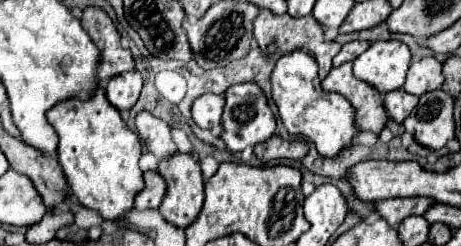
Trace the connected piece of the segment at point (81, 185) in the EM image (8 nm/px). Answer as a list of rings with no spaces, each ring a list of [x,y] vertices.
[[[96,89],[88,101],[68,99],[64,103],[58,103],[56,107],[52,107],[48,111],[48,121],[52,123],[52,127],[56,129],[56,133],[60,137],[58,161],[64,169],[66,181],[68,181],[72,193],[76,195],[76,199],[84,207],[98,211],[104,221],[112,221],[112,223],[122,221],[124,215],[134,207],[134,197],[144,189],[142,171],[138,167],[138,159],[142,153],[142,145],[140,145],[138,135],[126,127],[120,113],[108,103],[102,89]]]

